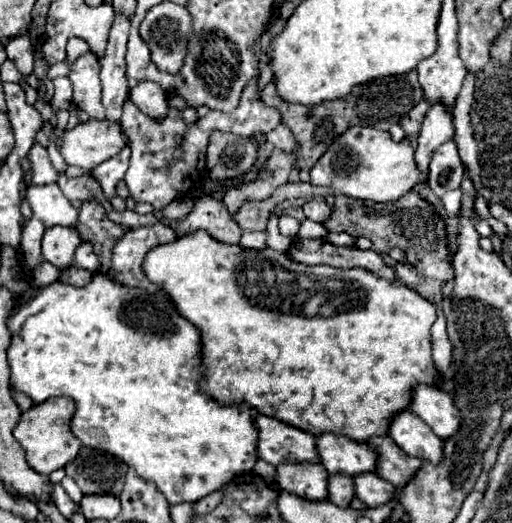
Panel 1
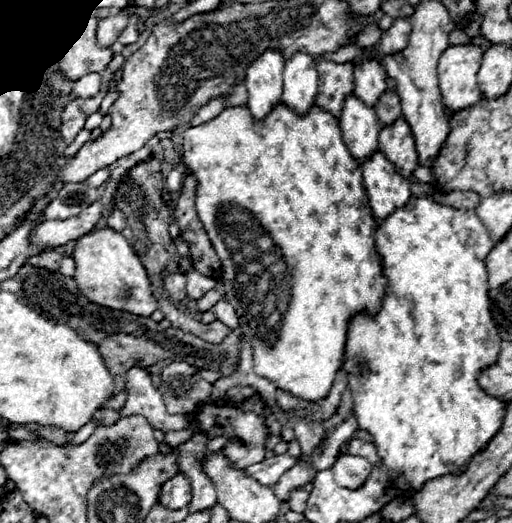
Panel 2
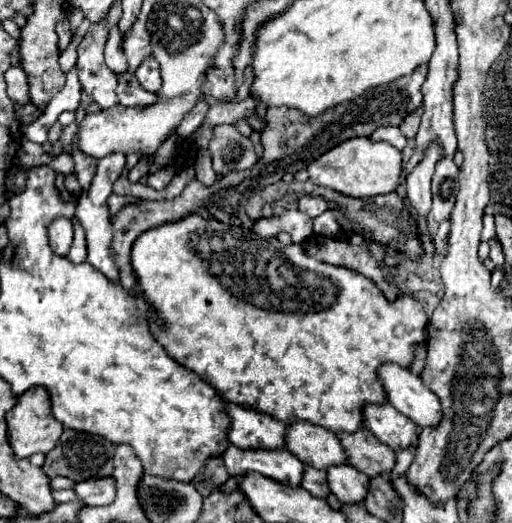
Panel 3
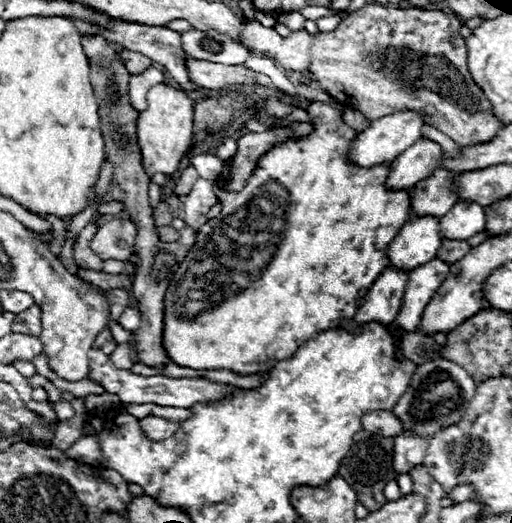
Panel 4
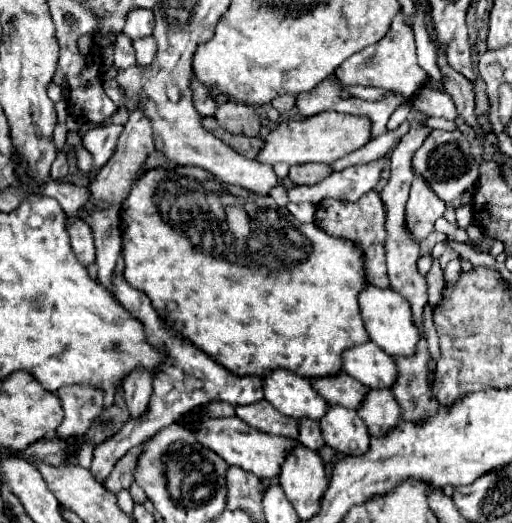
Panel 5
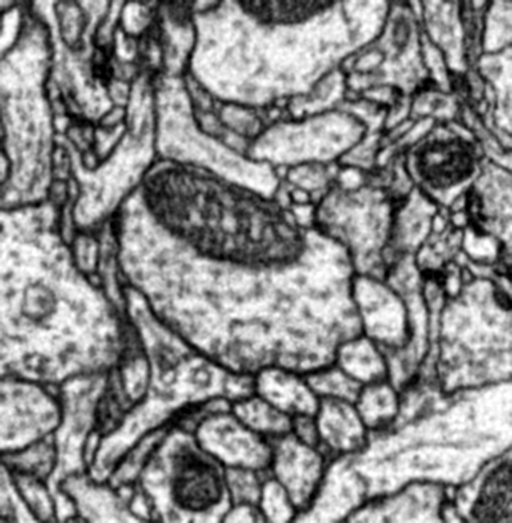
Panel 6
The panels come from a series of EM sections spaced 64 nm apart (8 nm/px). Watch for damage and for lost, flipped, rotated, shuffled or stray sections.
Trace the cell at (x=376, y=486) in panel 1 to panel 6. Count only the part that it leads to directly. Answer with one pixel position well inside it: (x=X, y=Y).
(x=340, y=427)

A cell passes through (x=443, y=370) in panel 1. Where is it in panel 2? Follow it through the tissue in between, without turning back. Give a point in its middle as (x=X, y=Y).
(x=205, y=112)

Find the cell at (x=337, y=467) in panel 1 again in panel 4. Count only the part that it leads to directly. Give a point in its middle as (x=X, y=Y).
(x=418, y=242)

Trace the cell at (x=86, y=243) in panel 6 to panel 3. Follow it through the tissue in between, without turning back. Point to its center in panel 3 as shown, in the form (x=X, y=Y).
(x=61, y=233)

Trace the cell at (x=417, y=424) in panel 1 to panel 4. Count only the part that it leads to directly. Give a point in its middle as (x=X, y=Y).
(x=421, y=159)

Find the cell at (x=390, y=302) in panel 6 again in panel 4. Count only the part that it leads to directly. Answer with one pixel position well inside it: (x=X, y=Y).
(x=386, y=138)

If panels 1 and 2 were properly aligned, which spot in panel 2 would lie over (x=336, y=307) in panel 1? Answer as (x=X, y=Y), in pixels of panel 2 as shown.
(x=242, y=212)

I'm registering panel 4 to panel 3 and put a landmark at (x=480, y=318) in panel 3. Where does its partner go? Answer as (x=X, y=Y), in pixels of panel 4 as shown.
(x=343, y=45)

